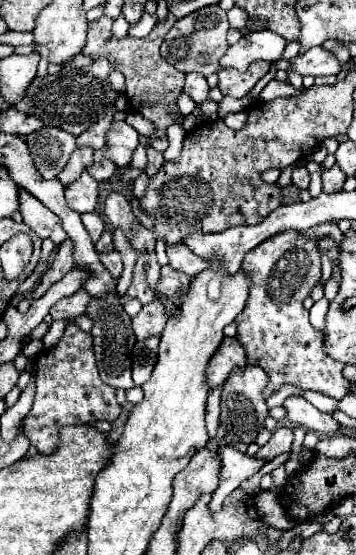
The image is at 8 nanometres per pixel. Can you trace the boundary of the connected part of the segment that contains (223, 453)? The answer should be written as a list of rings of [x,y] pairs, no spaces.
[[[229,445],[219,447],[219,461],[221,461],[219,487],[215,489],[213,499],[209,503],[211,513],[221,511],[225,497],[231,495],[245,479],[249,479],[251,475],[255,475],[263,467],[263,461],[259,461],[255,457],[247,457]]]

